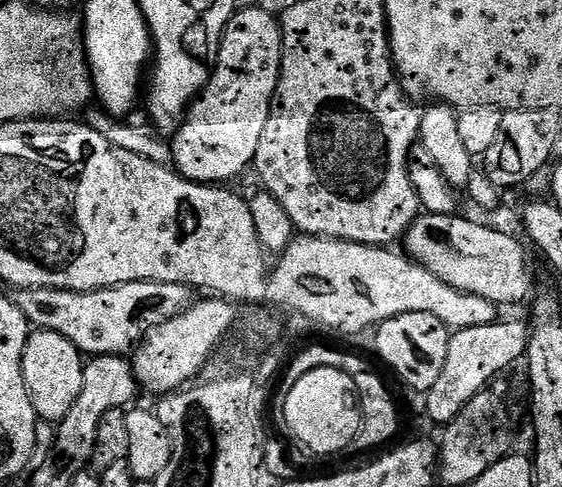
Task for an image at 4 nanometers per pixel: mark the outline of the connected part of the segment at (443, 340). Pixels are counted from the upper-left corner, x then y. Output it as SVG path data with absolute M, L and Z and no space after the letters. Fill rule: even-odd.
M409 312L387 322L379 323L375 334L375 346L379 354L419 392L426 392L437 384L437 376L441 376L441 368L445 368L445 352L449 352L449 340L452 331L437 316L429 316L429 312Z

